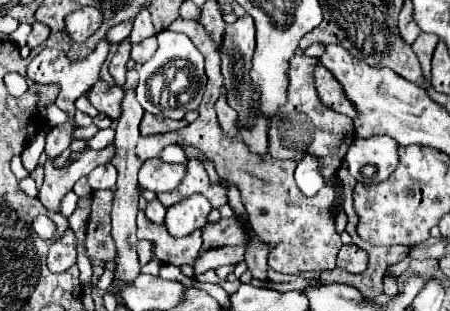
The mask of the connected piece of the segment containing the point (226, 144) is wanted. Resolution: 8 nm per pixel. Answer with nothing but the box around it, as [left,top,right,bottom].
[137,19,341,273]

